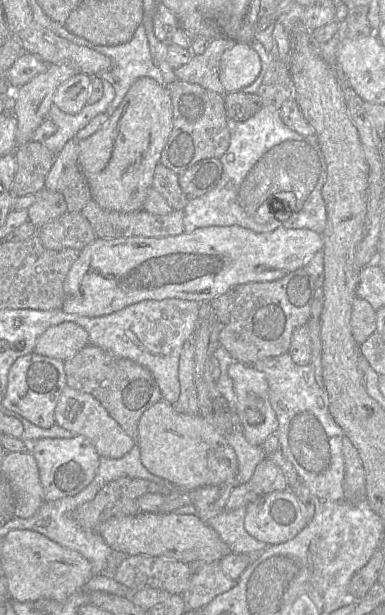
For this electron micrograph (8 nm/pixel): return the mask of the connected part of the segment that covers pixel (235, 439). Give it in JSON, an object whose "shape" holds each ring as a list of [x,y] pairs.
{"shape":[[[237,416],[237,427],[225,436],[227,443],[234,449],[238,460],[237,485],[247,483],[257,465],[266,457],[261,446],[253,446],[244,437]]]}

